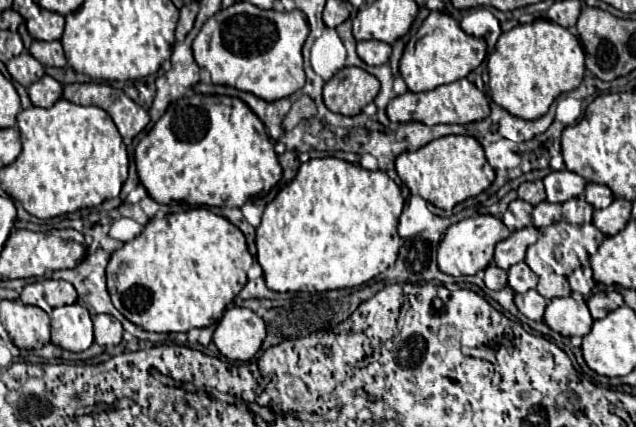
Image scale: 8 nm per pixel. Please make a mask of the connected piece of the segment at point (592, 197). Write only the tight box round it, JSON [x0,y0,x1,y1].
[586,184,614,208]

